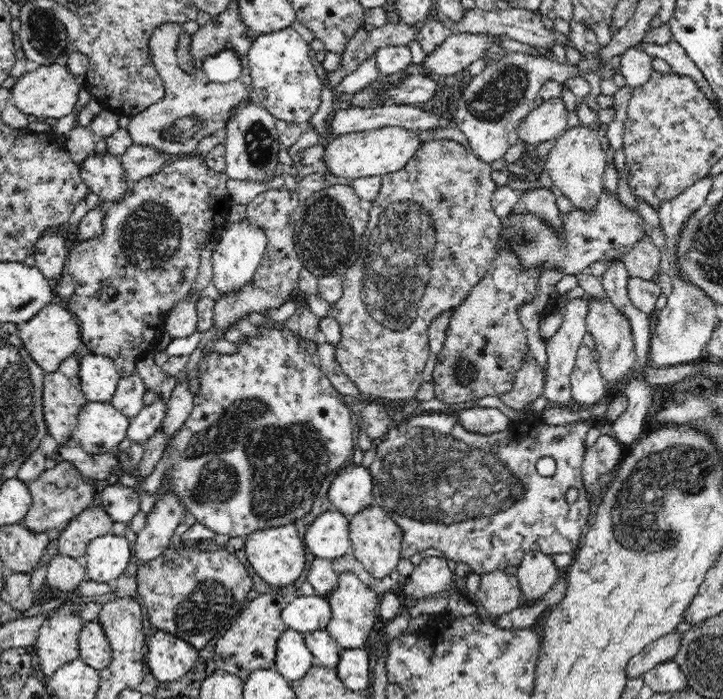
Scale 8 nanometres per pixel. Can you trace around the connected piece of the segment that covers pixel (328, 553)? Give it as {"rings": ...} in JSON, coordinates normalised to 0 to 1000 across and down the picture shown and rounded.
{"rings":[[[461,728],[450,731],[427,753],[420,774],[434,797],[473,798],[485,784],[484,740]]]}

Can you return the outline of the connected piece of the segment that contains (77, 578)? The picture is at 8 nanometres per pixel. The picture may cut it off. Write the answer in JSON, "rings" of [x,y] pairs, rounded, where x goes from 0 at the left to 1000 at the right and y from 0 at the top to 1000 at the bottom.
{"rings":[[[77,794],[66,808],[62,833],[76,838],[84,851],[94,851],[120,827],[120,813],[113,800]]]}

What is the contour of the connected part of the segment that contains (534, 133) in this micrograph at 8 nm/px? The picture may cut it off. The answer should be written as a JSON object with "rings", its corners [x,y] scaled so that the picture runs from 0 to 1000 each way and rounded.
{"rings":[[[763,139],[740,153],[719,177],[716,196],[733,207],[773,196],[786,180],[786,152],[779,139]]]}

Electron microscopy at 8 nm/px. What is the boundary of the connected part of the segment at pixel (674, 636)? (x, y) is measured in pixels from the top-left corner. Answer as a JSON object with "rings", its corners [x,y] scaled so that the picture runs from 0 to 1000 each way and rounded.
{"rings":[[[932,900],[924,907],[909,913],[893,924],[891,930],[880,936],[869,947],[870,970],[888,967],[902,959],[902,956],[906,956],[909,950],[932,943],[941,931],[943,907],[939,900]]]}

